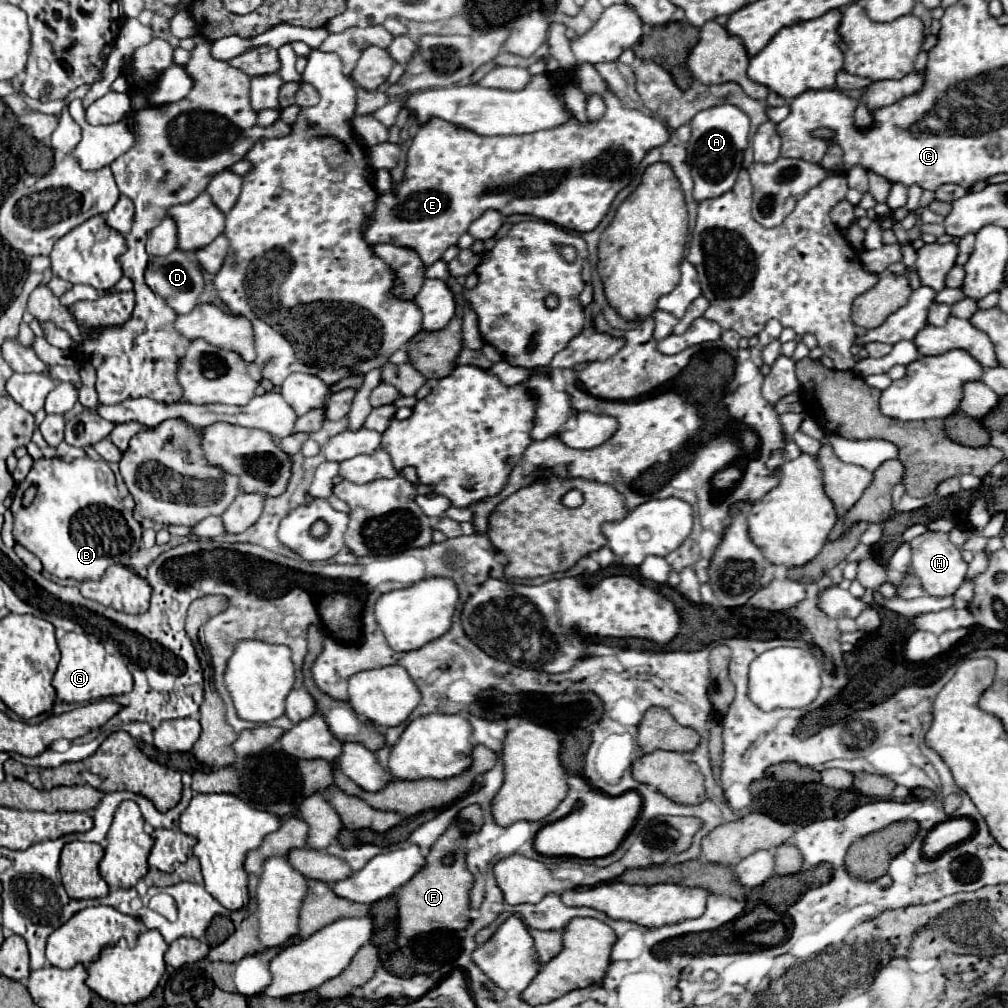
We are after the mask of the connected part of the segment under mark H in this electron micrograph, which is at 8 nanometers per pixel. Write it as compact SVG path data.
M927 531L911 541L911 567L917 579L921 581L923 591L933 597L953 595L963 583L965 573L967 573L967 563L961 559L959 547L955 547L949 541L947 533L933 533L933 531Z

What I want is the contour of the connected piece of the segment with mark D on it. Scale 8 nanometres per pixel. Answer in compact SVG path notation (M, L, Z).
M175 249L173 253L169 253L165 257L149 257L145 281L151 287L151 291L161 295L167 301L167 305L171 309L175 309L175 313L179 313L179 315L189 313L197 305L197 299L203 293L203 285L205 285L199 263L195 261L193 255L189 255L181 249Z

